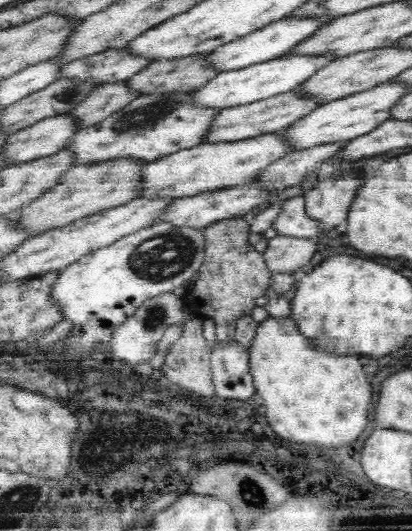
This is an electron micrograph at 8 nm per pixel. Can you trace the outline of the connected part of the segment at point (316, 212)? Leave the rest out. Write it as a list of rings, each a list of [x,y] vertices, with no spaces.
[[[355,177],[327,179],[306,188],[302,198],[309,220],[314,220],[319,234],[334,231],[336,226],[345,222],[347,204],[359,182]]]

